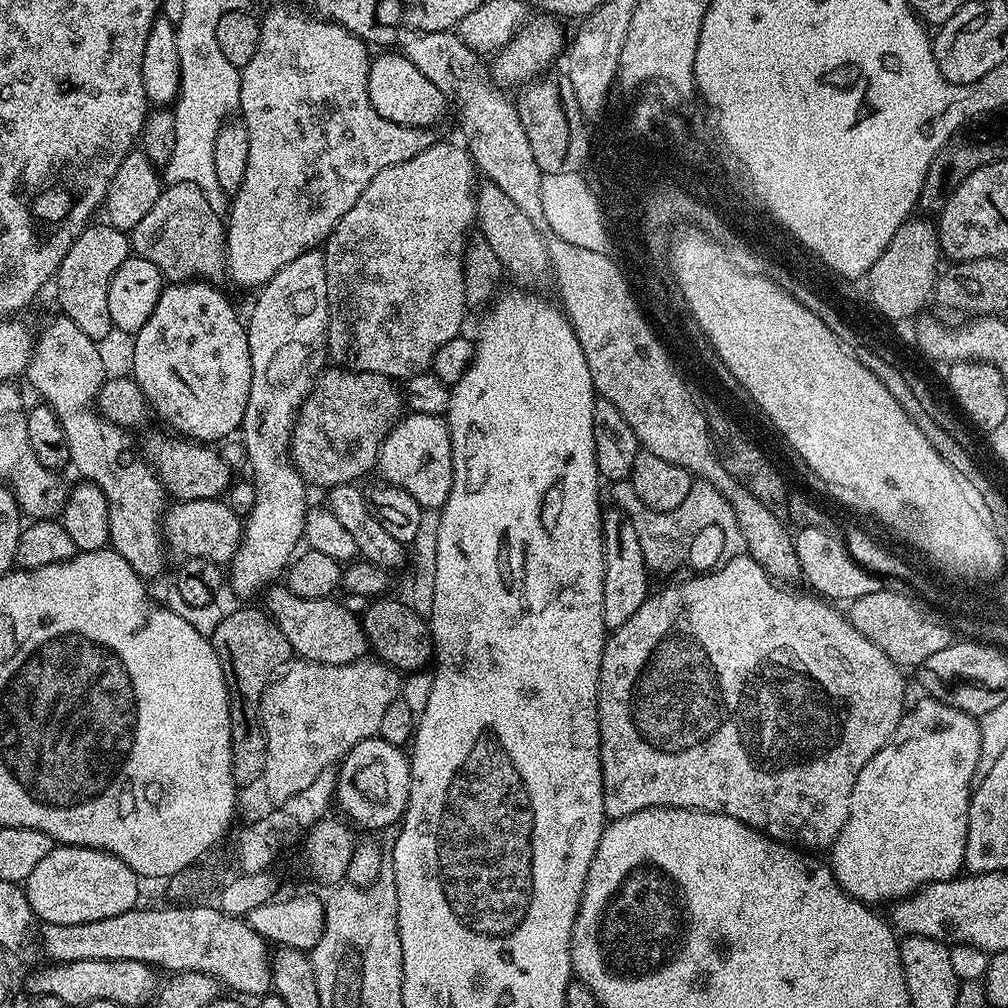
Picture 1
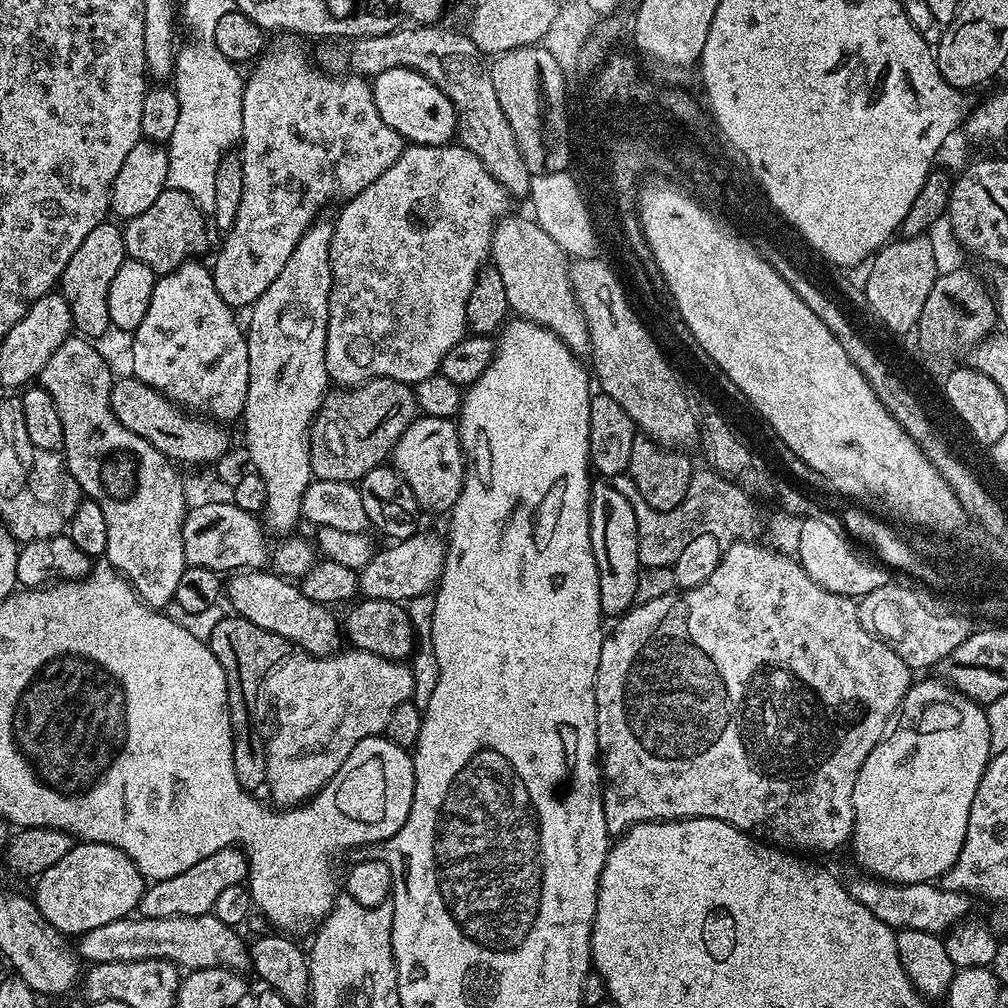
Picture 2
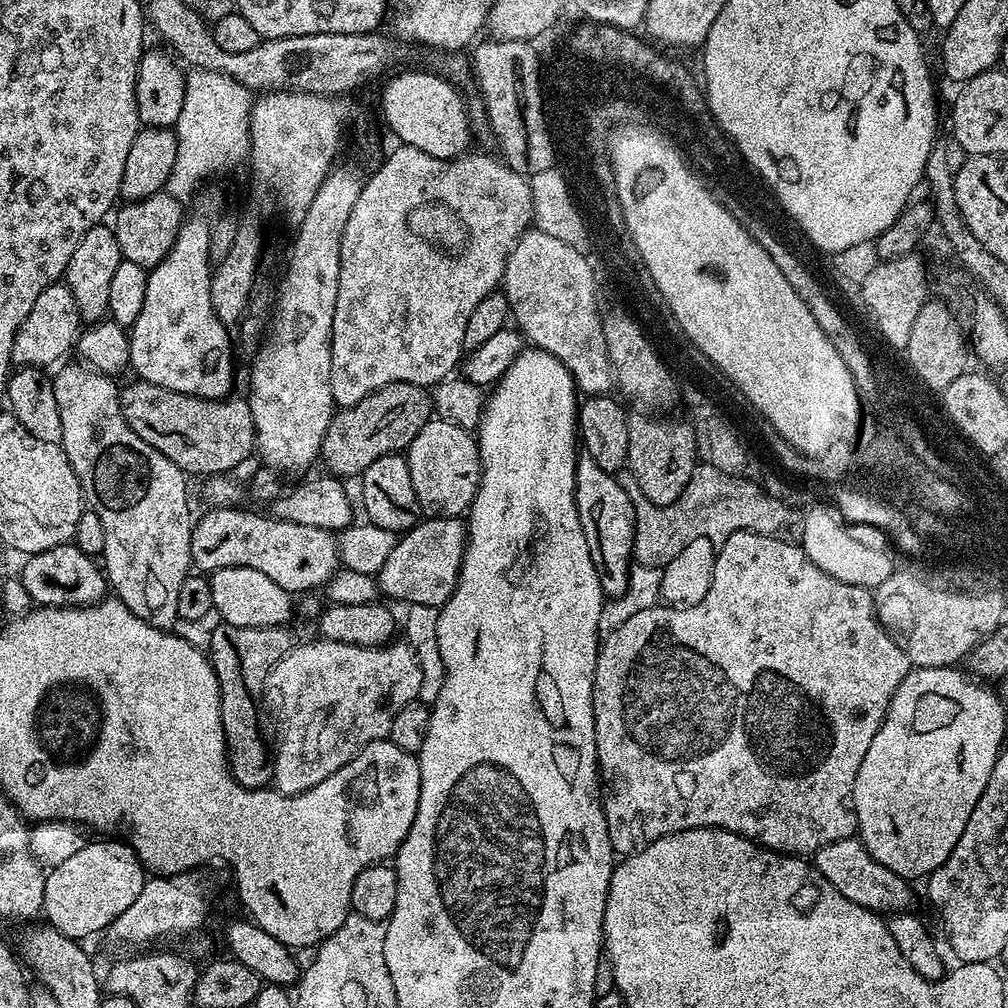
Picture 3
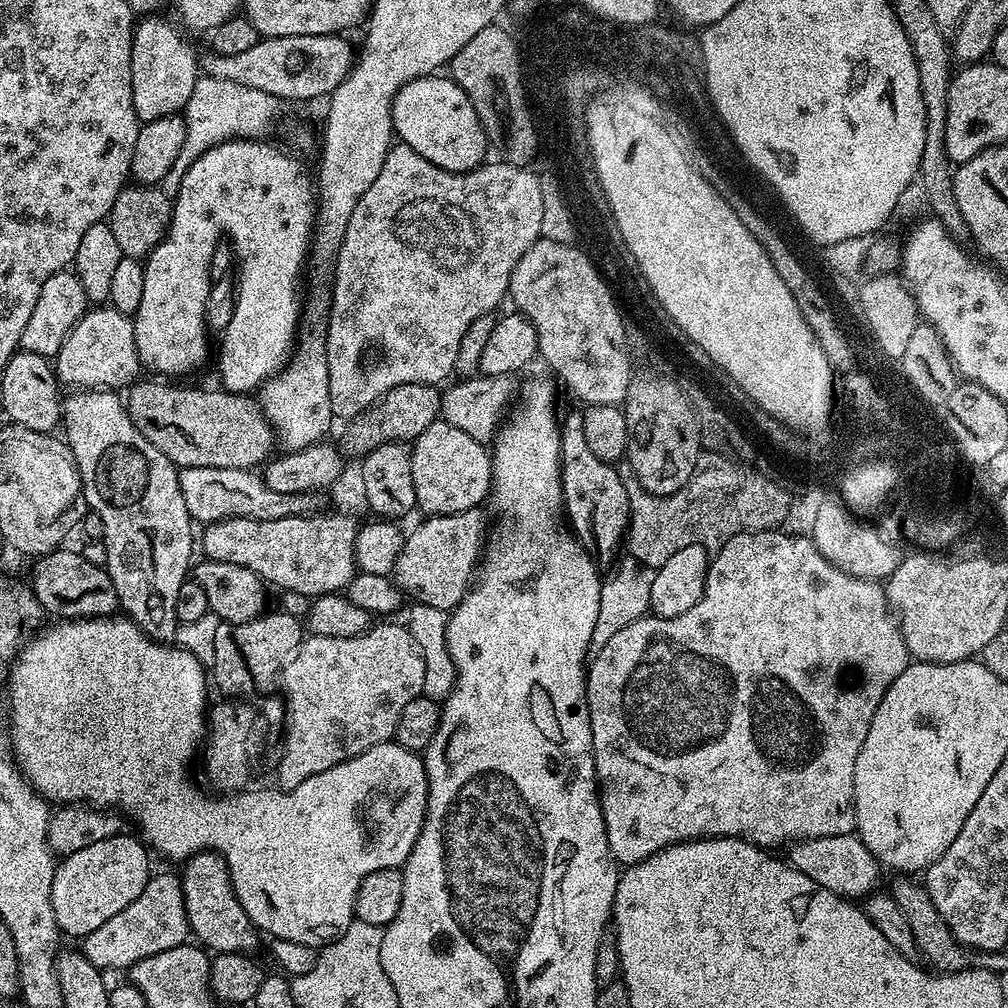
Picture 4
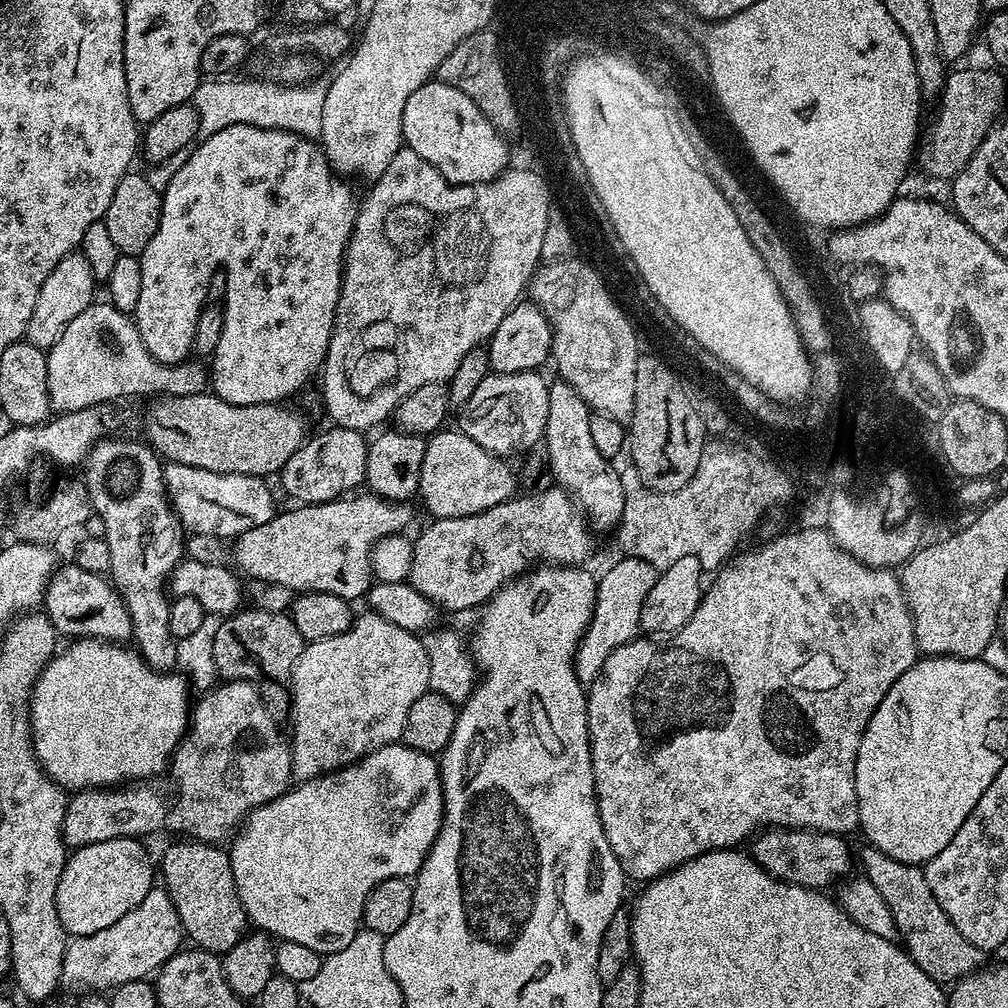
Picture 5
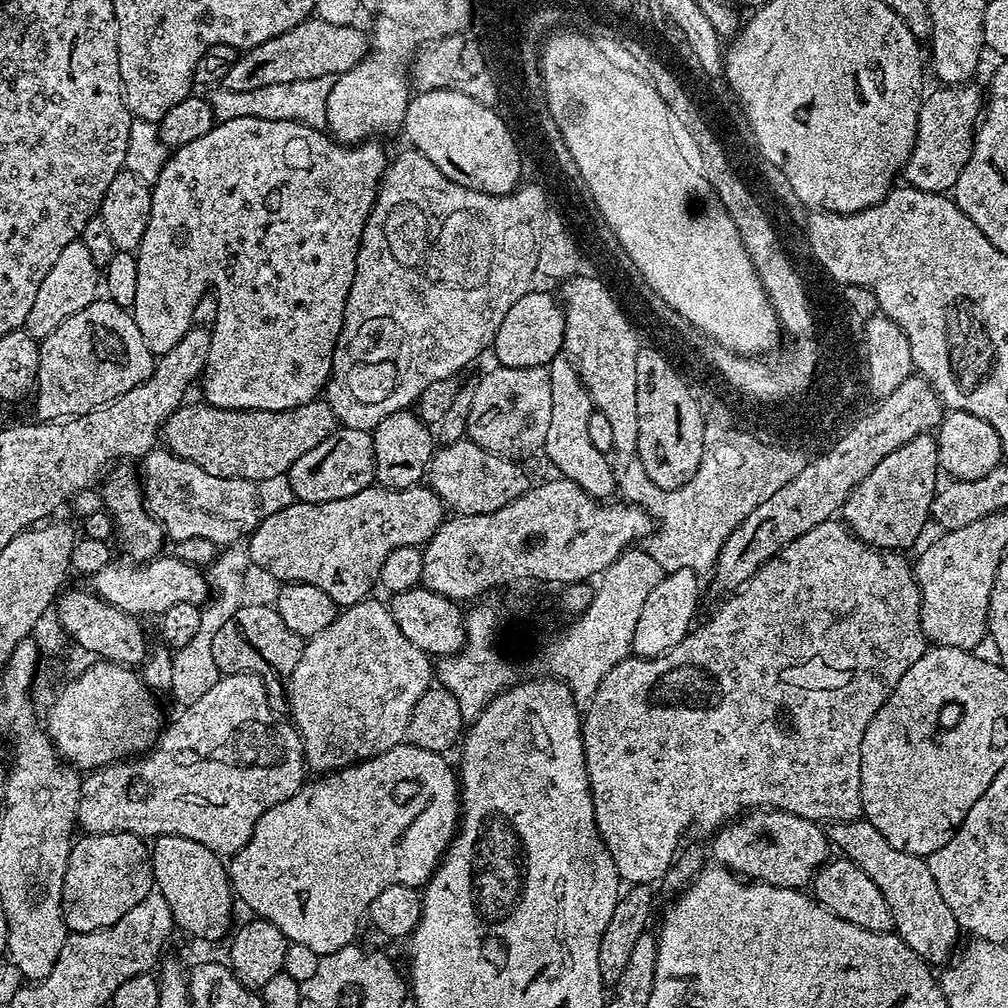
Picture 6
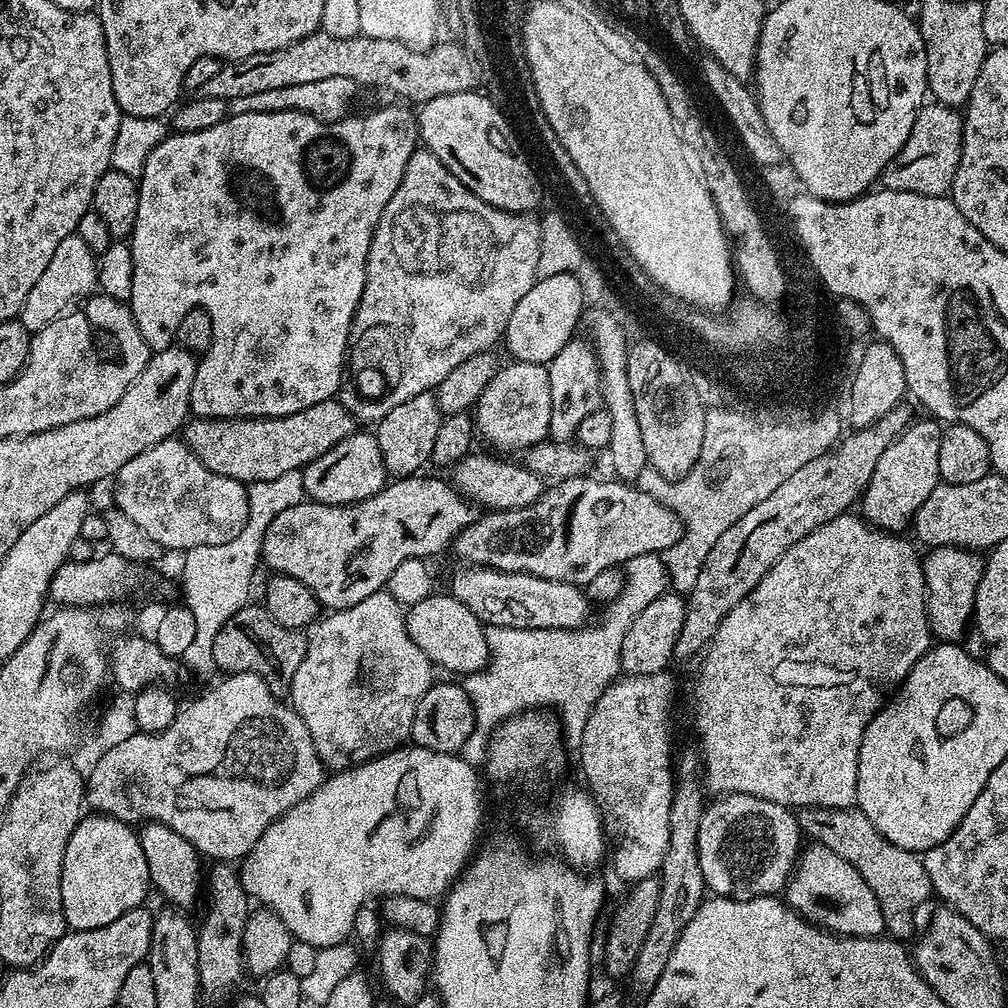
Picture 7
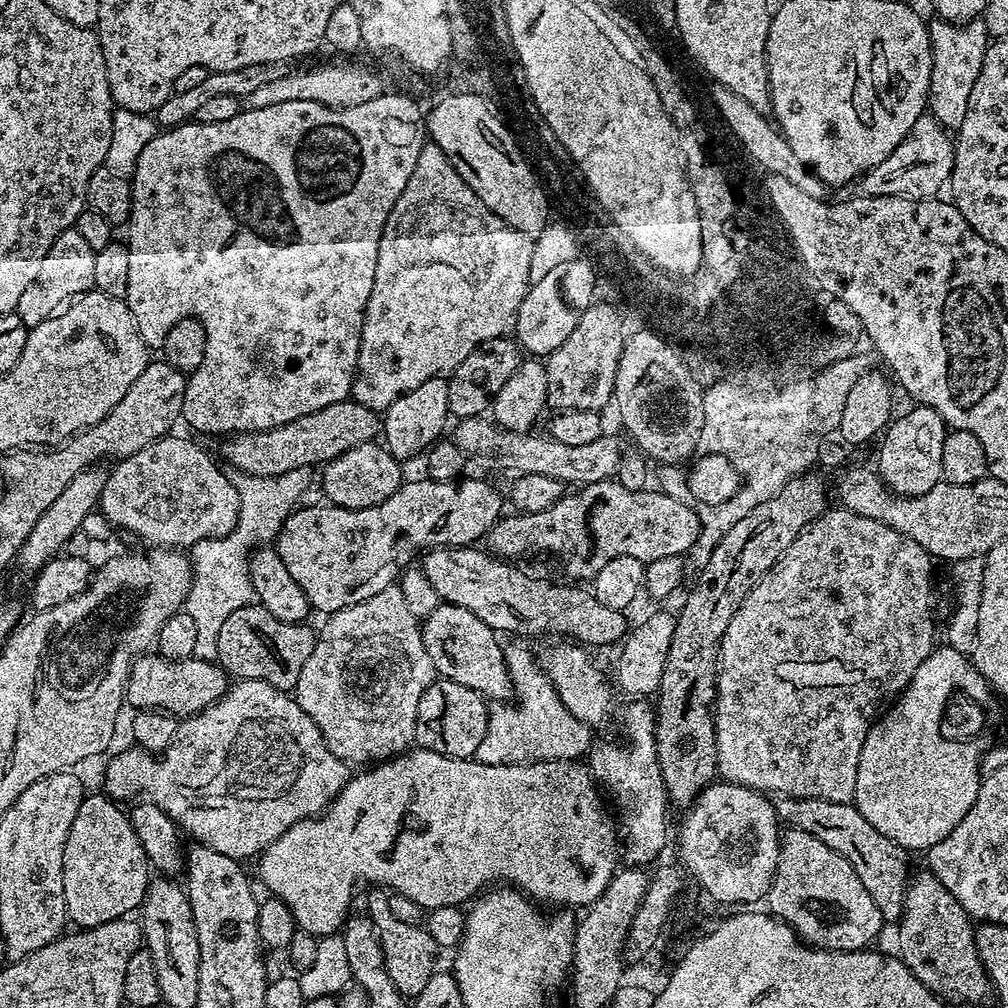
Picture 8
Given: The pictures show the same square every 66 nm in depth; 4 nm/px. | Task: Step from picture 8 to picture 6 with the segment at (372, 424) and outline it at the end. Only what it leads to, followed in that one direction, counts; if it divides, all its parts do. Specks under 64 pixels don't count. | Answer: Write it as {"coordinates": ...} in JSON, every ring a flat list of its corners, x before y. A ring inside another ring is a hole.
{"coordinates":[[324,398,308,401,297,408,282,410,220,409,207,402,199,403,185,402,178,410,174,410,174,414,170,414,162,429,162,444,183,460,202,466,202,470,206,470,206,474,214,474,214,478,238,478,259,482,288,473,302,454,309,453,314,446,325,442,338,428,334,410,330,410,328,401]]}

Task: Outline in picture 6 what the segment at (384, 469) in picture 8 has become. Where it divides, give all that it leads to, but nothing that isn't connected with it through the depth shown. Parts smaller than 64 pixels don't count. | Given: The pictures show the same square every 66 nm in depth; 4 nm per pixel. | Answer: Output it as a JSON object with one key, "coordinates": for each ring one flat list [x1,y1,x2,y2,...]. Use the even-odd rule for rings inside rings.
{"coordinates":[[341,427,325,442,309,453,302,454,290,468,287,475,292,485,295,499,303,504,321,504,322,502,338,501,358,494,373,485,375,481,374,450,371,433]]}

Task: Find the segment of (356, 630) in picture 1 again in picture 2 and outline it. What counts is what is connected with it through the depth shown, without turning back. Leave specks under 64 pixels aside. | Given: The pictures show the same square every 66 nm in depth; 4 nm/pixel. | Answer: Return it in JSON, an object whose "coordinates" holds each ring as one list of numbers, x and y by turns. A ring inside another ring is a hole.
{"coordinates":[[240,570,229,575,226,580,226,600,232,603,231,611,237,616,246,618,246,622,254,622,254,626,262,626,262,630,270,630,282,638,286,638,289,645,296,644,301,653,310,656,330,656,342,648,342,624,331,607,327,604,310,602,300,593,299,587,291,579,285,578,272,570]]}

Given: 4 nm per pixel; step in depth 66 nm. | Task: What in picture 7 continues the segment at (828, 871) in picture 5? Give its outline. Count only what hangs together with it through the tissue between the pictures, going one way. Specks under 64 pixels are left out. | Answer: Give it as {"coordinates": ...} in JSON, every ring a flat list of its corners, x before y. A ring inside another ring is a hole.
{"coordinates":[[724,794,705,807,698,826,698,862,702,862,704,887,709,893,733,898,776,896,783,893,802,851,802,833,795,811,766,798,744,794]]}

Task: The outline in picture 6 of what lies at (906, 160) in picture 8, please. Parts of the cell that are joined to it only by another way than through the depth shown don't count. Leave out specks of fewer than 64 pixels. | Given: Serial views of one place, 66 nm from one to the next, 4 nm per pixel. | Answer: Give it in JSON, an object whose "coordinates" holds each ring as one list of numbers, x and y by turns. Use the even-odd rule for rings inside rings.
{"coordinates":[[976,82,936,86,921,99,916,141,903,166,903,183,923,192,948,194,955,189,958,174,972,153,972,138,986,103,985,93]]}

